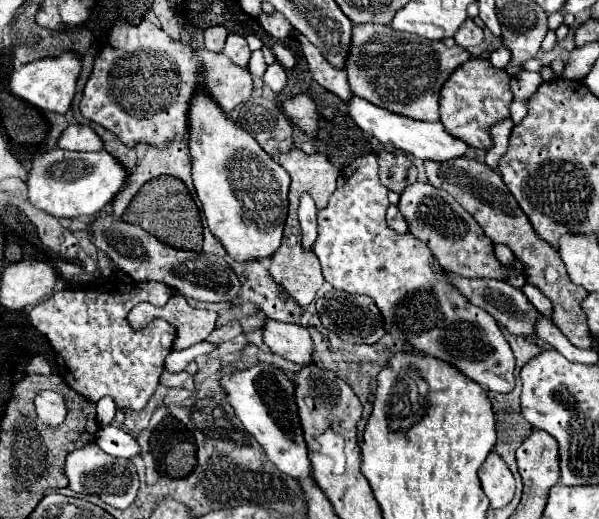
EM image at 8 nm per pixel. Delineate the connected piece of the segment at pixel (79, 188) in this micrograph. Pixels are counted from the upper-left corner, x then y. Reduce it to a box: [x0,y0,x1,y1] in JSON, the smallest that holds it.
[28,148,128,216]

